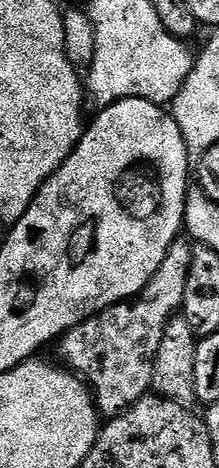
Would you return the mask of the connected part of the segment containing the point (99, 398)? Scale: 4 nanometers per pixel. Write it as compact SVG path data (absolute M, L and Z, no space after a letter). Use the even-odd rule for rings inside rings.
M187 238L176 239L166 253L166 261L158 265L158 273L150 277L135 299L116 303L94 317L82 320L59 340L60 355L65 359L63 362L88 384L101 416L120 415L152 391L154 357L158 353L158 345L162 343L162 333L169 319L184 305L192 248L193 244Z

